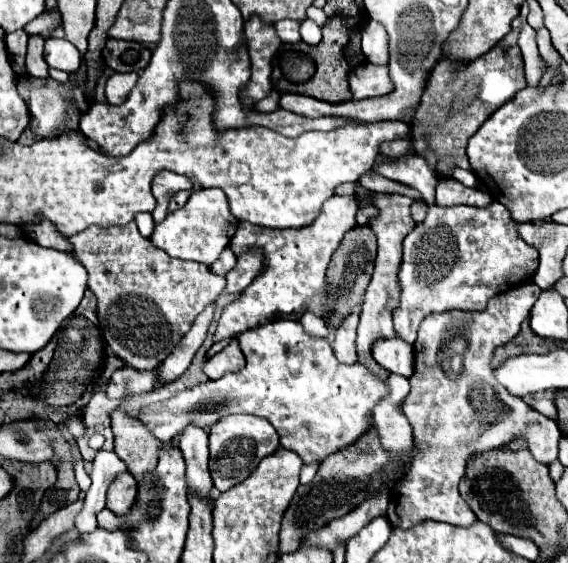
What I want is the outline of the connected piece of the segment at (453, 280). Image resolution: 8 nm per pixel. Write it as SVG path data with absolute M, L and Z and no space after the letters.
M417 153L405 157L381 155L375 171L387 179L409 185L423 195L429 211L427 217L405 237L403 261L399 269L399 305L393 313L395 331L407 343L415 343L419 323L435 313L449 309L481 311L487 301L505 293L513 285L521 285L537 271L539 253L527 245L519 233L511 213L493 201L487 207L437 207L433 203L435 173Z

